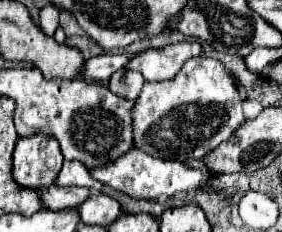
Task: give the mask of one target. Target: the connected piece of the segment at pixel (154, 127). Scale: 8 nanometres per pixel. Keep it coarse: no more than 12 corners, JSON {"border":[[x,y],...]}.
{"border":[[189,59],[133,103],[135,147],[201,159],[245,121],[221,61]]}

